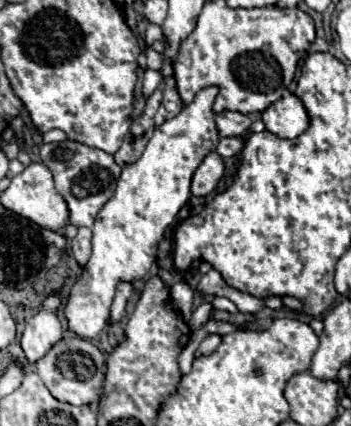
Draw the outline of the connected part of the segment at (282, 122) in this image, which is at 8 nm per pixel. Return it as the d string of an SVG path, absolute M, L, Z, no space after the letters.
M287 89L278 101L262 113L262 121L270 133L282 139L294 139L308 129L308 113L304 103Z

